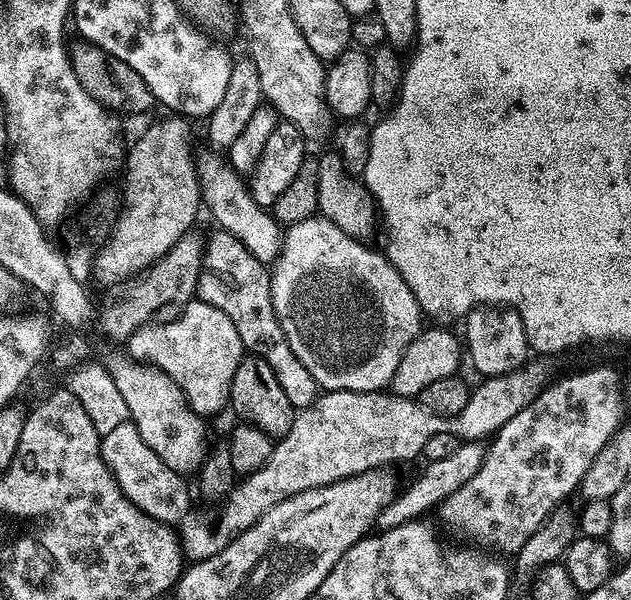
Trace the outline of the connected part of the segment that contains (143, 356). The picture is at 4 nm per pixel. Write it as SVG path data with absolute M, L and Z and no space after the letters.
M198 298L183 307L182 312L174 320L152 322L136 328L130 336L126 337L125 348L132 358L146 364L155 365L167 373L177 386L187 396L188 405L201 417L211 418L214 412L219 412L228 407L231 399L233 376L245 355L241 338L237 334L237 326L224 312L217 310L217 306L209 306Z

